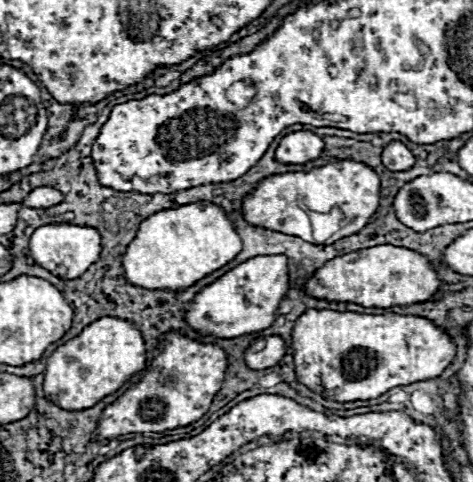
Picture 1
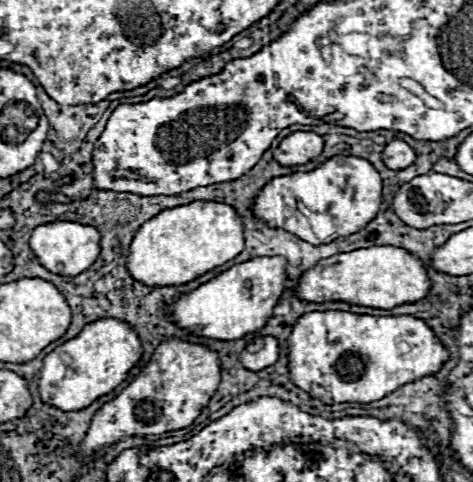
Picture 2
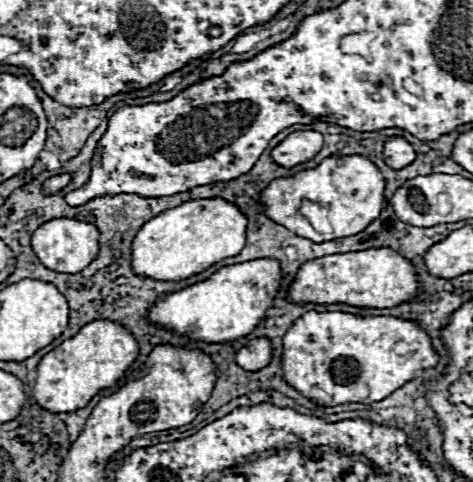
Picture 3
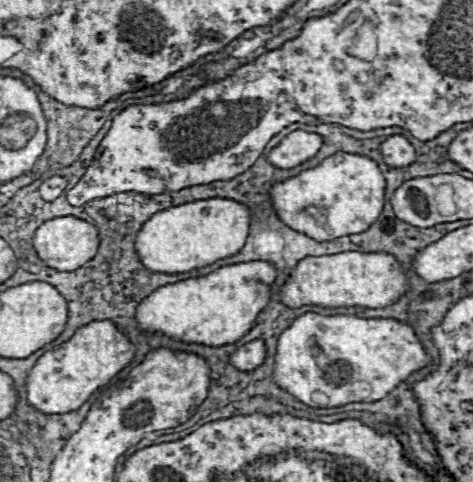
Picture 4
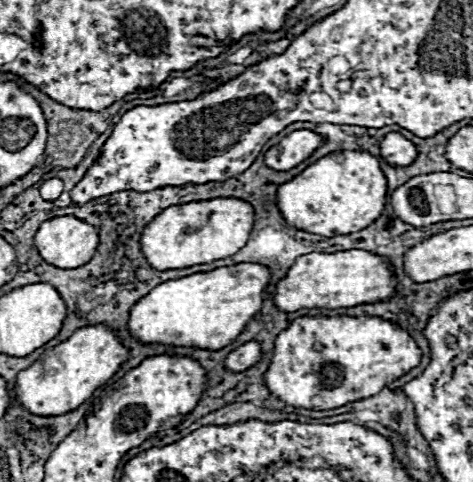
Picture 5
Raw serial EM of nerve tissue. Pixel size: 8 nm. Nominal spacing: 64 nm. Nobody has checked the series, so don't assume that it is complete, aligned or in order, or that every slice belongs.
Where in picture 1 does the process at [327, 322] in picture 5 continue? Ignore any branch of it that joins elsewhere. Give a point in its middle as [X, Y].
[349, 356]

